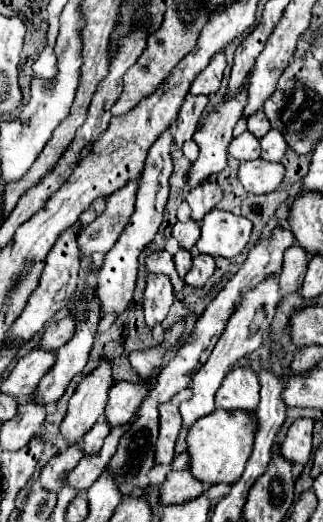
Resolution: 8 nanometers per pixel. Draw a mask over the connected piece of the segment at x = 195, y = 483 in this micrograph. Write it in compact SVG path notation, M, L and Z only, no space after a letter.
M181 452L173 460L173 470L161 486L161 502L181 504L185 500L197 498L205 490L205 484L191 474L191 456L189 452Z

